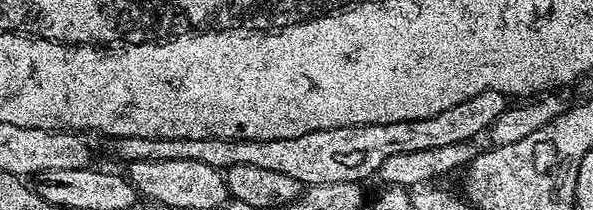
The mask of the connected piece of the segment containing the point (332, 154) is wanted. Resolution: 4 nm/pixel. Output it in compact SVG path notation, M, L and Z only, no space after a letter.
M482 91L481 93L477 93L473 97L469 97L465 101L461 101L461 105L453 105L453 109L441 109L441 113L437 113L433 117L421 117L420 119L414 119L413 121L393 121L392 123L358 123L355 127L330 127L329 129L321 129L320 131L314 131L313 133L301 133L301 137L281 137L280 139L226 139L225 137L118 137L114 140L115 143L115 155L119 159L124 159L127 165L132 163L136 163L137 161L201 161L201 165L213 165L213 169L217 169L218 171L226 173L229 169L233 169L233 165L254 165L259 167L260 169L270 169L273 173L285 173L288 177L293 177L293 181L297 181L298 183L304 184L307 187L320 187L321 185L333 185L334 183L357 183L362 184L364 182L363 179L367 179L370 175L374 176L381 169L381 165L385 165L385 161L389 161L389 157L394 157L397 153L418 153L420 149L441 149L445 145L457 145L458 143L470 143L472 141L478 140L478 135L481 136L488 130L488 128L494 125L494 122L497 121L497 117L501 115L501 113L506 110L509 106L508 96L501 94L500 91Z

